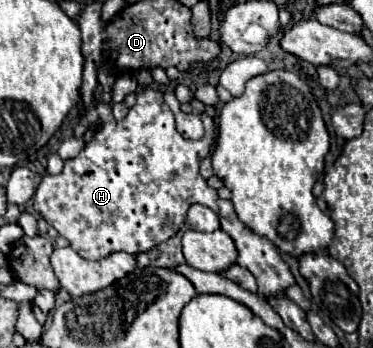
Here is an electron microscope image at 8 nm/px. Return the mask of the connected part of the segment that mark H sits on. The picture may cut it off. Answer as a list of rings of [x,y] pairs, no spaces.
[[[141,88],[135,106],[123,120],[113,118],[107,102],[93,104],[75,126],[73,136],[81,138],[95,120],[103,122],[101,130],[75,158],[65,160],[63,172],[43,176],[35,192],[33,208],[69,240],[77,254],[99,260],[121,250],[137,256],[169,240],[185,226],[189,206],[201,202],[219,216],[221,228],[233,238],[239,252],[237,264],[255,276],[259,294],[283,294],[295,278],[277,246],[249,230],[237,218],[231,200],[221,200],[217,190],[199,174],[201,160],[211,156],[215,144],[215,122],[205,112],[197,112],[197,116],[205,126],[205,136],[193,142],[175,130],[173,112],[165,104],[159,88]]]

